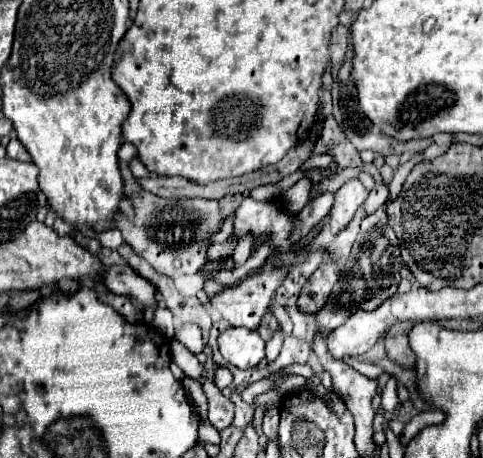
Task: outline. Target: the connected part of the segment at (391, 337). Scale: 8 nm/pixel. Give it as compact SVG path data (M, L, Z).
M406 323L406 325L394 325L388 331L388 335L386 335L386 353L388 353L388 357L394 363L404 365L408 369L412 369L412 365L414 365L414 355L410 351L408 339L406 339L406 335L408 335L410 329L412 329L410 323Z

